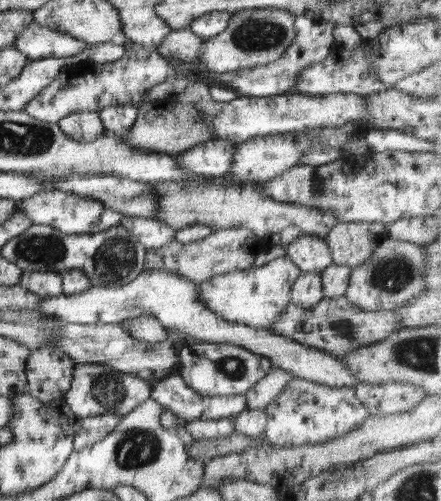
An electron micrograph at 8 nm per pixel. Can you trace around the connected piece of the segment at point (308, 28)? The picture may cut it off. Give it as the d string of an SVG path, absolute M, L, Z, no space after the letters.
M303 16L294 17L295 38L291 41L282 55L269 64L259 67L241 68L233 72L217 73L198 69L194 76L199 82L213 83L234 89L238 96L242 97L268 97L273 95L285 95L294 90L298 81L298 76L303 69L321 62L331 53L331 47L335 45L332 37L332 30L335 23L320 22L317 23Z

